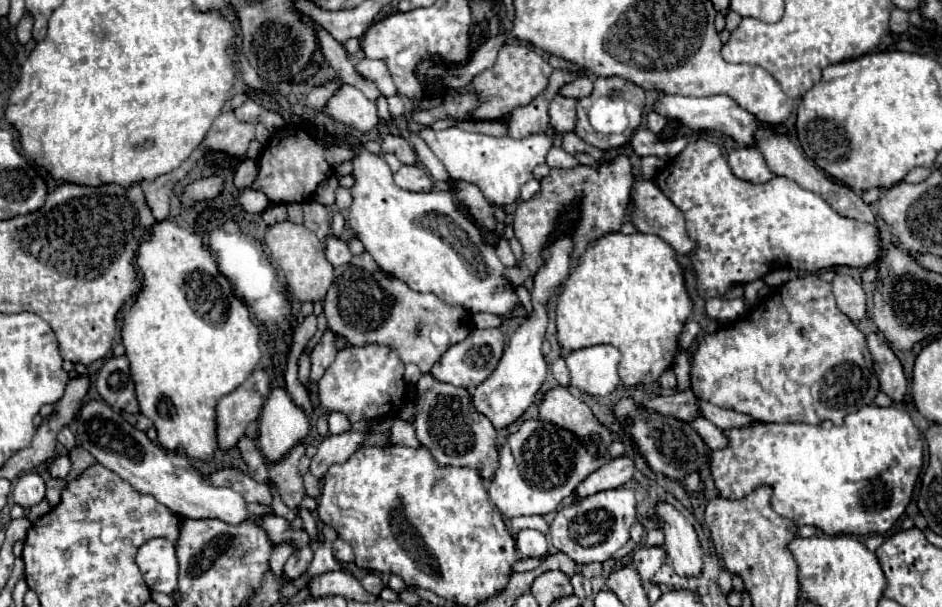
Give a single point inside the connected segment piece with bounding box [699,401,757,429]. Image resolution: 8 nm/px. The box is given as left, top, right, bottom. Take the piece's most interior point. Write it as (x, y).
(725, 418)

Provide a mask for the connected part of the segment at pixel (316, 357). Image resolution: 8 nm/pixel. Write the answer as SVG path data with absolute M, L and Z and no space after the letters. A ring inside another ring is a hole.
M327 329L327 333L321 337L321 341L311 351L311 381L313 383L317 383L323 377L325 369L333 363L335 355L337 355L335 339L333 339L333 333Z

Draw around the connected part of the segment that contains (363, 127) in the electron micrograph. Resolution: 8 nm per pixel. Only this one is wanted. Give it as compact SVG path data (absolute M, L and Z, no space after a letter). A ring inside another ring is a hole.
M343 83L323 107L335 121L345 123L357 131L371 131L377 127L377 107L357 87Z

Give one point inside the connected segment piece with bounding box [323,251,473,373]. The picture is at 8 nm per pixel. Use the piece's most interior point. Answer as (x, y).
(366, 305)

